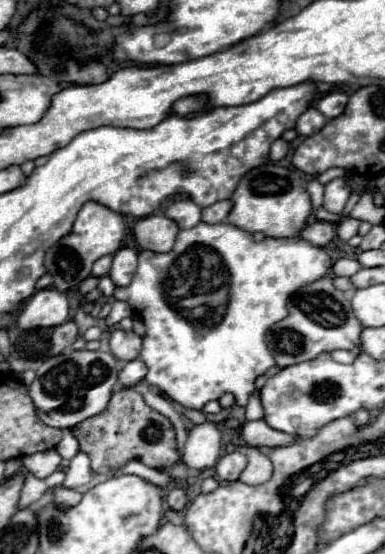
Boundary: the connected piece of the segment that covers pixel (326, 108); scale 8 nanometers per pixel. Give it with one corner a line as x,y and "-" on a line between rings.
331,91
331,93
325,93
317,99
317,109
327,119
333,119
333,117
339,117
345,111
347,101
349,101
349,95
345,91

